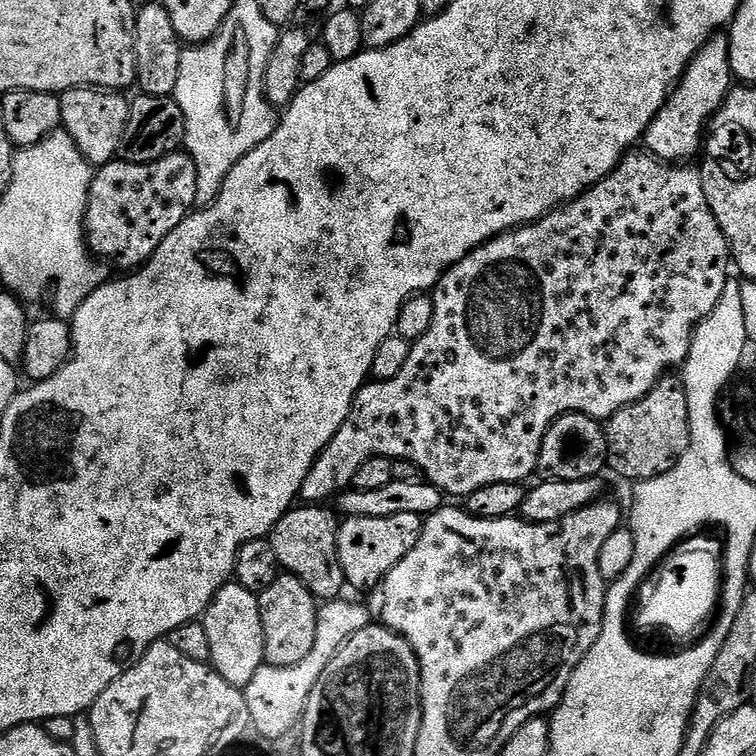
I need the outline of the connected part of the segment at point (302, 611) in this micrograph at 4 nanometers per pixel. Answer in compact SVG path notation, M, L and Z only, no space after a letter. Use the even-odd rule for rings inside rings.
M282 574L274 578L273 584L265 592L259 593L259 598L264 627L265 661L279 668L294 666L294 662L306 658L306 654L310 654L310 649L314 646L314 634L318 630L316 597L310 594L310 590L306 590L306 586L302 586L302 582L298 582L298 578Z

